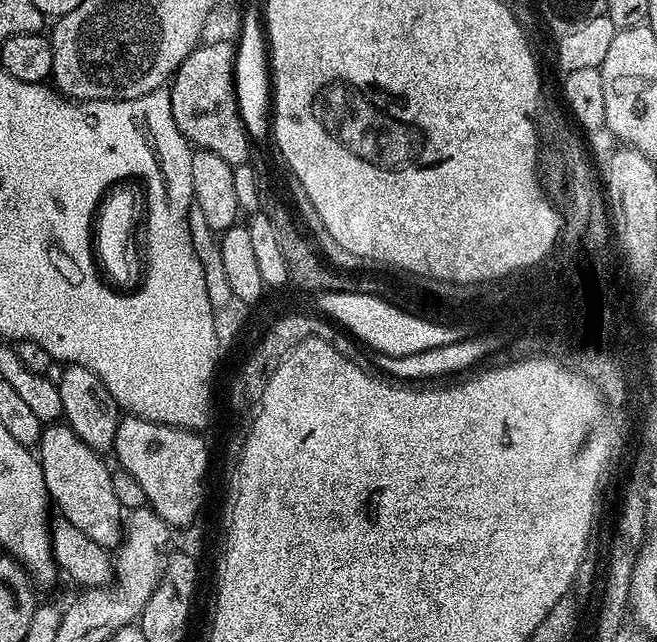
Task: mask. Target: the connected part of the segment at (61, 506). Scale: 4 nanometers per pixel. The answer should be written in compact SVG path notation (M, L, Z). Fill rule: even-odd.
M67 423L47 425L40 435L38 459L48 490L48 499L61 517L69 520L86 538L98 542L106 550L120 547L124 539L124 521L118 498L114 494L113 469L104 465L105 457L94 451Z

